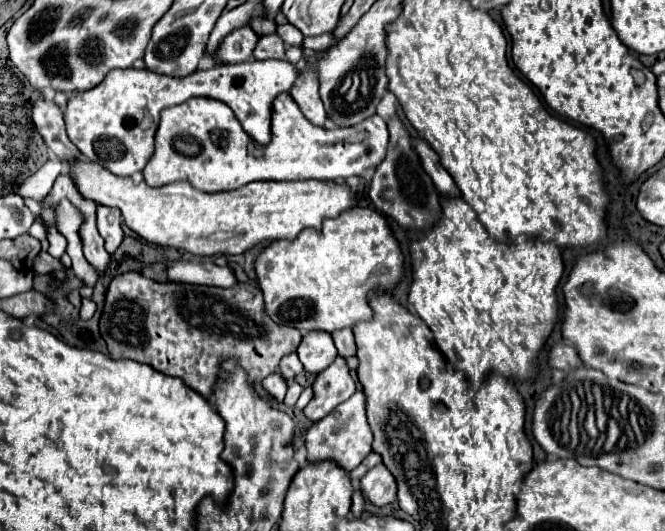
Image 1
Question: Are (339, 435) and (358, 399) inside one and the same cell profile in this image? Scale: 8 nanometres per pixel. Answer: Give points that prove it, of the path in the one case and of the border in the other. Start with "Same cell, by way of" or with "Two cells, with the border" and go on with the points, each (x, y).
Same cell, by way of (343, 421)

